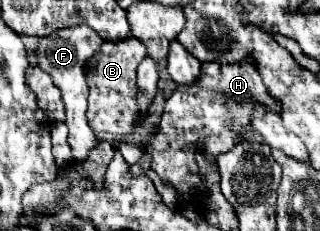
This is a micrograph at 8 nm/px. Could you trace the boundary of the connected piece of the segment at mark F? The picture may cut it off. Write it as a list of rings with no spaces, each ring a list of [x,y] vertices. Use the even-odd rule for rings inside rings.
[[[87,25],[67,27],[67,29],[61,29],[61,31],[55,31],[53,35],[37,37],[37,49],[35,49],[37,65],[53,77],[53,83],[63,93],[65,111],[67,111],[65,125],[69,127],[69,145],[73,149],[73,159],[77,163],[85,161],[87,155],[89,155],[89,149],[93,149],[99,143],[95,133],[89,129],[87,115],[85,115],[87,95],[89,95],[89,85],[85,83],[85,63],[97,51],[97,47],[101,47],[101,43],[103,43],[103,39]]]

